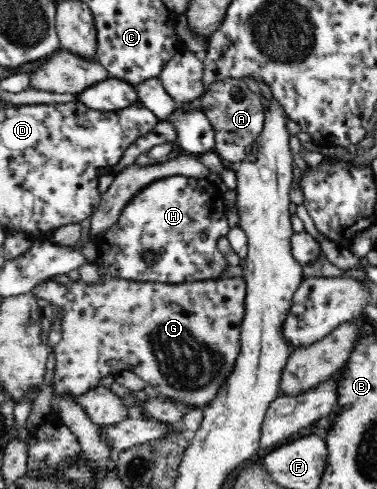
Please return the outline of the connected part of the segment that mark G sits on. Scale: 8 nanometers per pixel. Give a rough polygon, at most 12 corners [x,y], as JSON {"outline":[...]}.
{"outline":[[243,277],[41,282],[53,391],[130,371],[202,410],[234,370]]}

